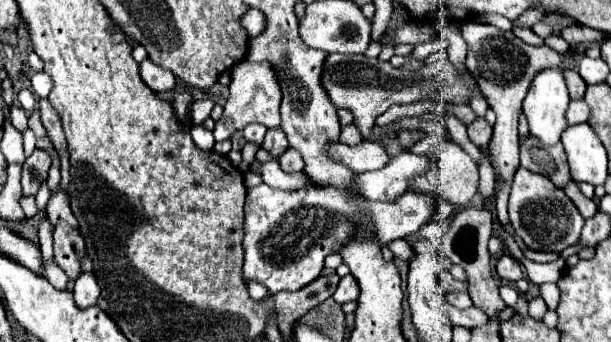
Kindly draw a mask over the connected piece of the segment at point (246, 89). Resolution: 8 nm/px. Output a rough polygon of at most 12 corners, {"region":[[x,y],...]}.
{"region":[[235,65],[215,141],[249,123],[279,127],[271,65]]}

